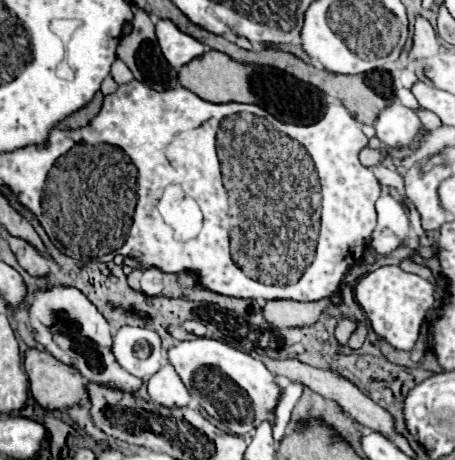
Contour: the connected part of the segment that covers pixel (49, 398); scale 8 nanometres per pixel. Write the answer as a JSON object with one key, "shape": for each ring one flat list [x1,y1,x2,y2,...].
{"shape":[[28,348,24,354,24,368,30,380,30,394,32,398,46,410,64,410,74,404,82,404,88,400,88,394,84,390,84,380,80,372,72,366,66,366,58,362,52,354,42,352,38,348]]}

